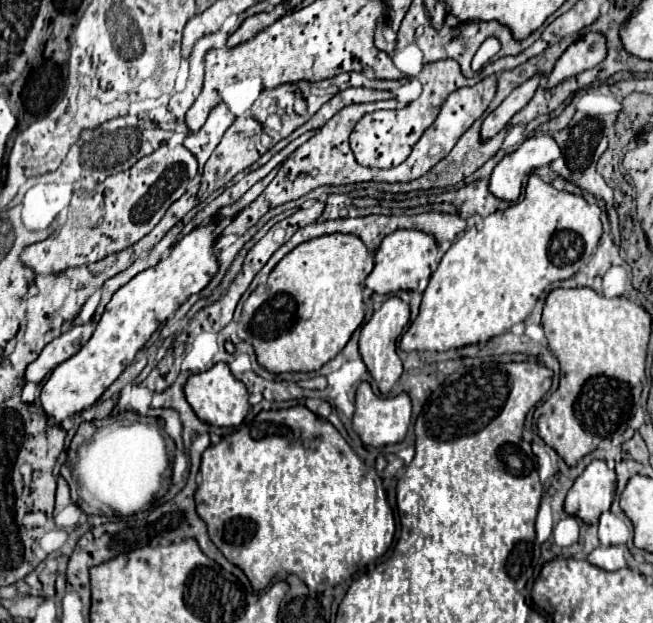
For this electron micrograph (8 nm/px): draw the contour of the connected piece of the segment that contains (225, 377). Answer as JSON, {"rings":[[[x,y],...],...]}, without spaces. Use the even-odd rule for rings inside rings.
{"rings":[[[216,363],[208,371],[190,375],[188,381],[186,381],[184,391],[186,391],[188,403],[194,409],[194,413],[198,415],[198,419],[202,419],[210,425],[216,425],[216,427],[238,427],[250,411],[248,391],[246,391],[244,383],[238,381],[230,373],[230,367],[226,363]]]}

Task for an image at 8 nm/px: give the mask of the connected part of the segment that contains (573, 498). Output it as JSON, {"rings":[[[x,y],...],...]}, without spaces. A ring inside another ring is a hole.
{"rings":[[[592,461],[570,487],[564,511],[578,515],[584,523],[598,523],[598,517],[610,509],[616,495],[616,473],[604,461]]]}

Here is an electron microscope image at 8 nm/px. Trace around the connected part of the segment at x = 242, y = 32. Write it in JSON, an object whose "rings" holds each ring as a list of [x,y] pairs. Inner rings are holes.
{"rings":[[[252,15],[252,17],[248,17],[248,19],[238,27],[236,33],[230,35],[228,47],[236,47],[236,45],[252,39],[256,33],[258,33],[258,15]]]}

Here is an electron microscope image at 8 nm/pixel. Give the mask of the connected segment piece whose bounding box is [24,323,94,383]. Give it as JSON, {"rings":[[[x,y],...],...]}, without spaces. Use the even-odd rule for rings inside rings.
{"rings":[[[90,323],[86,325],[76,325],[70,327],[66,333],[62,333],[60,337],[56,337],[54,341],[50,341],[42,353],[26,367],[24,373],[24,381],[30,383],[42,383],[44,377],[58,367],[62,361],[66,361],[68,357],[72,357],[74,353],[80,351],[80,347],[90,339],[94,327]]]}

